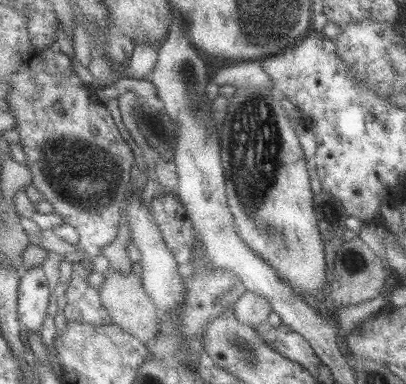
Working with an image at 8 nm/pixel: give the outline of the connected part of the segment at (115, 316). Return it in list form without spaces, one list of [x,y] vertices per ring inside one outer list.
[[[109,268],[105,272],[104,282],[98,289],[102,303],[107,307],[111,323],[122,330],[126,330],[132,336],[139,338],[144,344],[155,339],[155,336],[160,332],[159,312],[154,301],[151,300],[149,294],[144,290],[140,274],[125,273]]]

